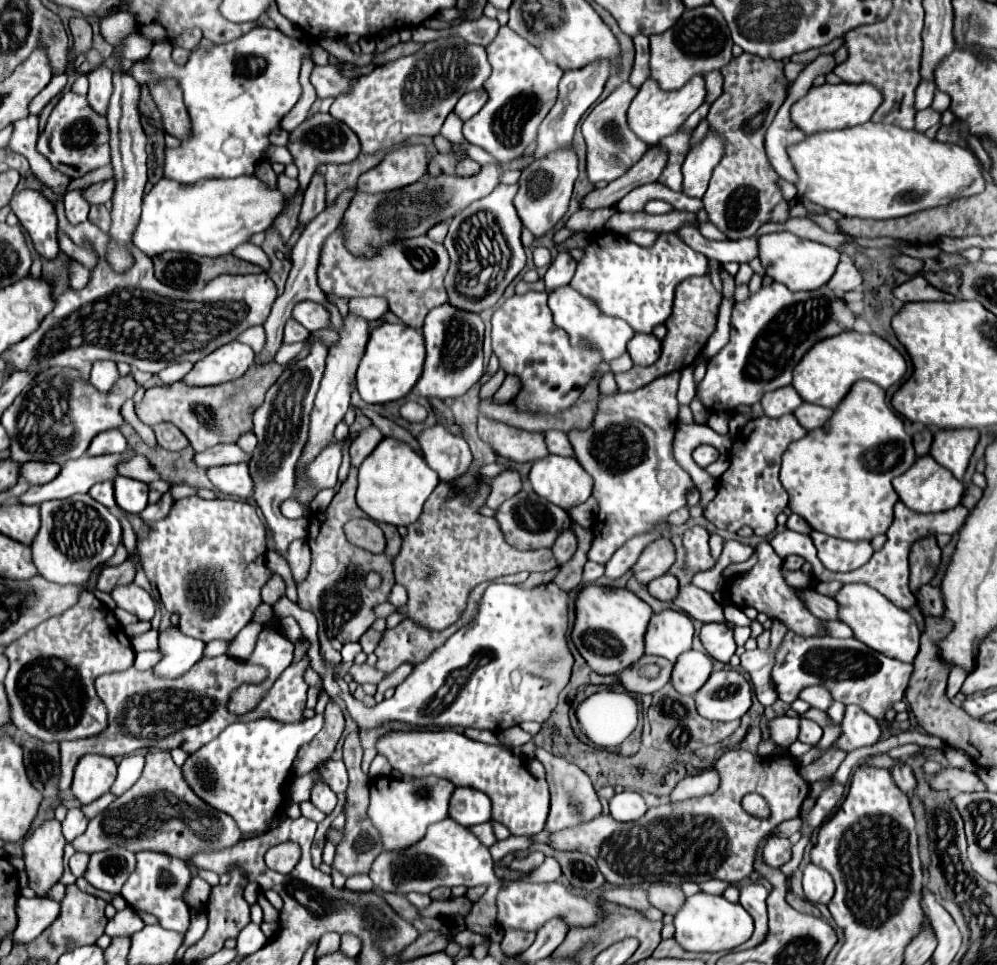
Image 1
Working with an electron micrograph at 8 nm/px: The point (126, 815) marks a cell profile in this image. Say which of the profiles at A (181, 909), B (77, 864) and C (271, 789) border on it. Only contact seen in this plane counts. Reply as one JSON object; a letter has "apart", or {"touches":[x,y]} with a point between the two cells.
{"A":{"touches":[166,853]},"B":{"touches":[83,851]},"C":{"touches":[209,803]}}

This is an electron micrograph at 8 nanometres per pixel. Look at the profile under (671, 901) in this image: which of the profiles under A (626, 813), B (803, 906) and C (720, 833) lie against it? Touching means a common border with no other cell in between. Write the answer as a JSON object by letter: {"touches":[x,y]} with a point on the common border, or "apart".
{"A":"apart","B":"apart","C":{"touches":[664,883]}}

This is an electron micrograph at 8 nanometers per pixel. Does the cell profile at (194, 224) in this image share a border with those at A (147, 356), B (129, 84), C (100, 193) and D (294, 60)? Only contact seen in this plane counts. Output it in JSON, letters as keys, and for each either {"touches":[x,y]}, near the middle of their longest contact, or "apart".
{"A":{"touches":[142,251]},"B":{"touches":[138,220]},"C":"apart","D":{"touches":[206,178]}}

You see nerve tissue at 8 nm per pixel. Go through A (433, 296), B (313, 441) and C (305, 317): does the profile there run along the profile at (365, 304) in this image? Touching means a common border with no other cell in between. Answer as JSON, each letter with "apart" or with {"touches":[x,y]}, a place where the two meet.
{"A":{"touches":[372,296]},"B":{"touches":[358,316]},"C":"apart"}

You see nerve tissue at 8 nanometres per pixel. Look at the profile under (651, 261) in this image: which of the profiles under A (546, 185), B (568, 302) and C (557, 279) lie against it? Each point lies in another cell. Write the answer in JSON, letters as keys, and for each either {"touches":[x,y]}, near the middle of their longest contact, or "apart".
{"A":"apart","B":{"touches":[602,310]},"C":{"touches":[574,272]}}

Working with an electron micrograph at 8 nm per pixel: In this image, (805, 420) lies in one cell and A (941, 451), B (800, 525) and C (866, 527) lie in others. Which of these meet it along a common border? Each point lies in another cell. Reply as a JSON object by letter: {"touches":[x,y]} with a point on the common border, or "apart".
{"A":"apart","B":"apart","C":{"touches":[823,423]}}

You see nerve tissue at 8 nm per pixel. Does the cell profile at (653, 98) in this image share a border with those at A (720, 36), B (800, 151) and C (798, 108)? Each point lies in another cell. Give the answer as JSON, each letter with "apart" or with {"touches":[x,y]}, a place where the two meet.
{"A":{"touches":[673,89]},"B":"apart","C":"apart"}

